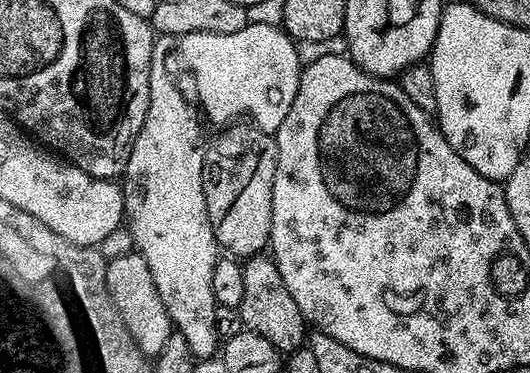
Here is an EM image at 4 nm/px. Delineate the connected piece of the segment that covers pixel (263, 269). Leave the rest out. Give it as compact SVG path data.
M261 253L245 258L242 266L244 296L238 310L243 326L258 333L258 337L266 337L266 341L270 341L270 345L274 345L274 349L281 353L300 350L306 343L306 320L298 305L294 305L294 297L290 297L290 289L286 289L276 262Z

